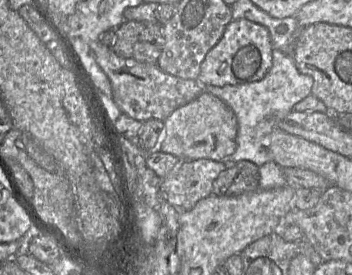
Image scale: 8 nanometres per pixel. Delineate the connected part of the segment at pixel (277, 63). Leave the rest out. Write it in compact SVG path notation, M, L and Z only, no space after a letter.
M273 48L272 66L261 80L223 87L204 86L204 91L227 104L237 119L236 150L222 161L226 168L242 160L250 161L258 167L272 161L272 155L269 149L262 145L262 139L274 129L279 129L276 128L277 119L293 111L296 103L311 94L312 84L312 77L300 73L291 56Z

